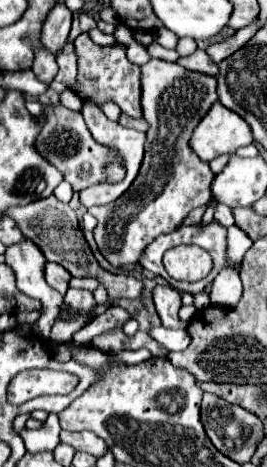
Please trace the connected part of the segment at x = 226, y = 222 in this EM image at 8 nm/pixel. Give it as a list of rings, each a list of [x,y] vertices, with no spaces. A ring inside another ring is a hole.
[[[217,205],[215,207],[215,221],[219,221],[219,225],[223,225],[225,229],[229,229],[235,221],[231,215],[231,209],[227,205]]]

